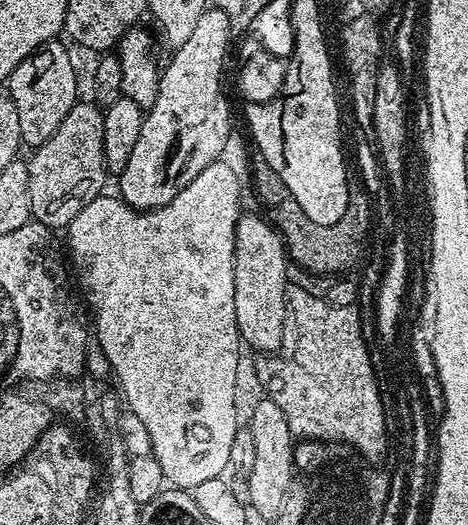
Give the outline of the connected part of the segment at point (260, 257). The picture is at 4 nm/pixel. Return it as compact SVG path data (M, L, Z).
M240 213L235 226L235 319L240 339L255 352L270 352L279 343L282 282L289 278L289 255L282 236L266 217Z

